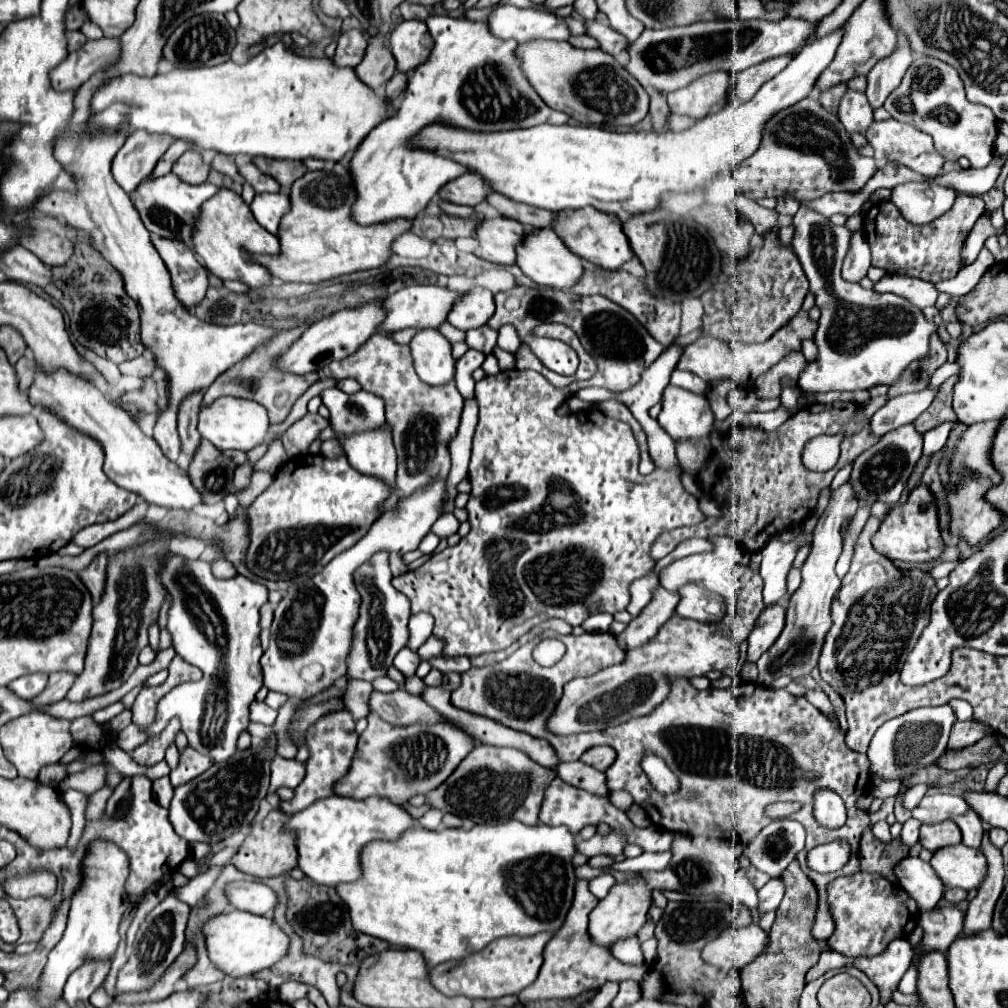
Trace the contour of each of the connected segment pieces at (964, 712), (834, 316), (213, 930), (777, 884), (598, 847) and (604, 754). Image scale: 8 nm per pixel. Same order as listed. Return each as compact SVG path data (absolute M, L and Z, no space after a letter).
M950 700L948 706L952 706L958 720L972 720L972 706L966 700Z
M800 202L800 210L792 216L794 238L792 250L800 260L810 282L810 292L816 296L816 306L822 316L816 330L818 358L800 374L800 388L806 392L830 390L868 390L876 384L892 384L908 368L912 360L924 360L930 352L930 334L936 330L920 308L896 294L880 294L864 290L860 284L850 284L840 276L840 264L848 254L852 230L834 226L830 218Z
M232 910L212 918L204 926L204 934L210 960L228 976L254 976L268 970L288 954L290 946L288 934L274 922L274 918L256 916L242 910Z
M782 876L778 878L770 878L760 890L758 890L758 896L760 896L760 912L768 912L772 908L778 908L782 896L784 896L784 880Z
M610 828L608 834L596 834L590 840L578 840L578 852L590 856L606 854L606 856L618 856L624 852L624 846L628 844L626 838L622 838L622 832L616 832Z
M594 746L586 750L580 760L600 772L606 772L608 766L612 766L612 762L616 760L616 752L610 746Z

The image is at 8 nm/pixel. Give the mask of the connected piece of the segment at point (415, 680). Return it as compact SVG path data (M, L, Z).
M416 675L406 678L404 688L415 695L420 695L422 690L426 687L423 679L417 677Z

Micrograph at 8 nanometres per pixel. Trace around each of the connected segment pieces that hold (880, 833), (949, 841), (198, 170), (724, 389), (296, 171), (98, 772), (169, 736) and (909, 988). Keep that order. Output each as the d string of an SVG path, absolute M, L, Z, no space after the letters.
M878 822L878 824L874 824L872 826L872 832L874 832L874 836L876 838L880 838L882 842L892 842L892 834L890 834L890 826L886 824L886 822Z
M950 820L938 824L924 824L920 828L920 838L922 838L922 848L936 852L938 848L960 844L960 828Z
M196 150L184 152L174 162L174 168L172 168L172 174L176 174L182 182L188 182L188 184L202 184L202 182L206 182L208 172L210 172L210 166L202 162L200 152L196 152Z
M732 380L714 382L714 384L708 388L706 398L708 398L710 408L712 408L712 412L714 412L714 418L716 418L718 422L724 422L724 420L734 412L734 410L730 408L728 400L726 400L726 396L728 396L728 392L730 392L732 388L734 388L734 382L732 382Z
M254 158L252 160L264 174L268 172L272 178L278 180L278 184L282 186L282 190L290 192L292 182L296 182L300 176L304 176L304 172L308 170L302 162L294 162L294 160L270 160L270 158Z
M104 766L86 768L78 774L72 774L70 778L64 778L58 784L58 792L64 792L66 788L76 788L76 790L82 790L86 794L94 794L96 790L100 790L104 786L104 776L106 776Z
M170 720L170 724L166 726L166 730L160 736L156 736L154 740L148 740L140 748L136 748L132 752L132 758L138 764L144 764L144 766L150 766L150 764L156 764L156 762L164 760L164 754L166 754L168 746L174 744L178 732L180 732L180 722L178 720Z
M910 964L908 972L904 974L904 978L898 984L898 990L902 994L914 994L916 992L916 964Z

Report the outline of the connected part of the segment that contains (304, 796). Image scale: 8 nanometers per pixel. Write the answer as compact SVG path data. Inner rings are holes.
M346 708L320 716L320 720L316 720L306 732L306 748L310 752L310 758L306 760L306 776L298 784L294 800L282 802L280 810L286 814L294 814L298 810L308 808L316 800L332 796L334 784L340 778L344 778L346 772L350 770L350 764L352 764L352 758L356 752L356 744L358 744L358 734L354 730L354 718Z

